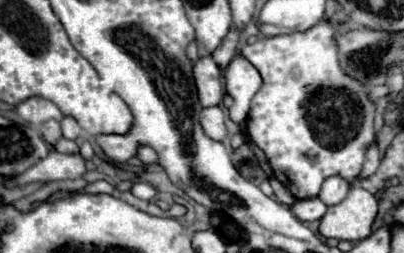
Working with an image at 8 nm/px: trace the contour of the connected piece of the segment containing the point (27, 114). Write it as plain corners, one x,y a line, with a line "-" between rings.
29,97
27,101
19,103
17,105
17,113
29,121
29,123
45,123
49,119
61,119
63,113
57,109
57,105
53,105
51,101
47,99
41,99
41,97

